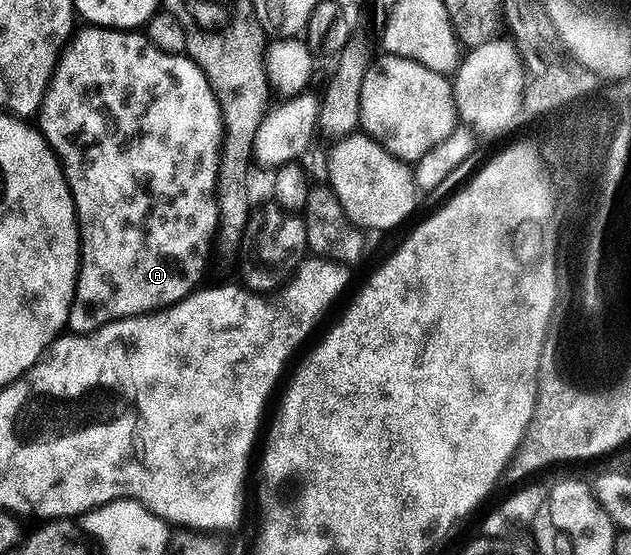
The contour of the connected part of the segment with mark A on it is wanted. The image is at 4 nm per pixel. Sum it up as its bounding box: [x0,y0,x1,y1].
[36,24,224,334]

